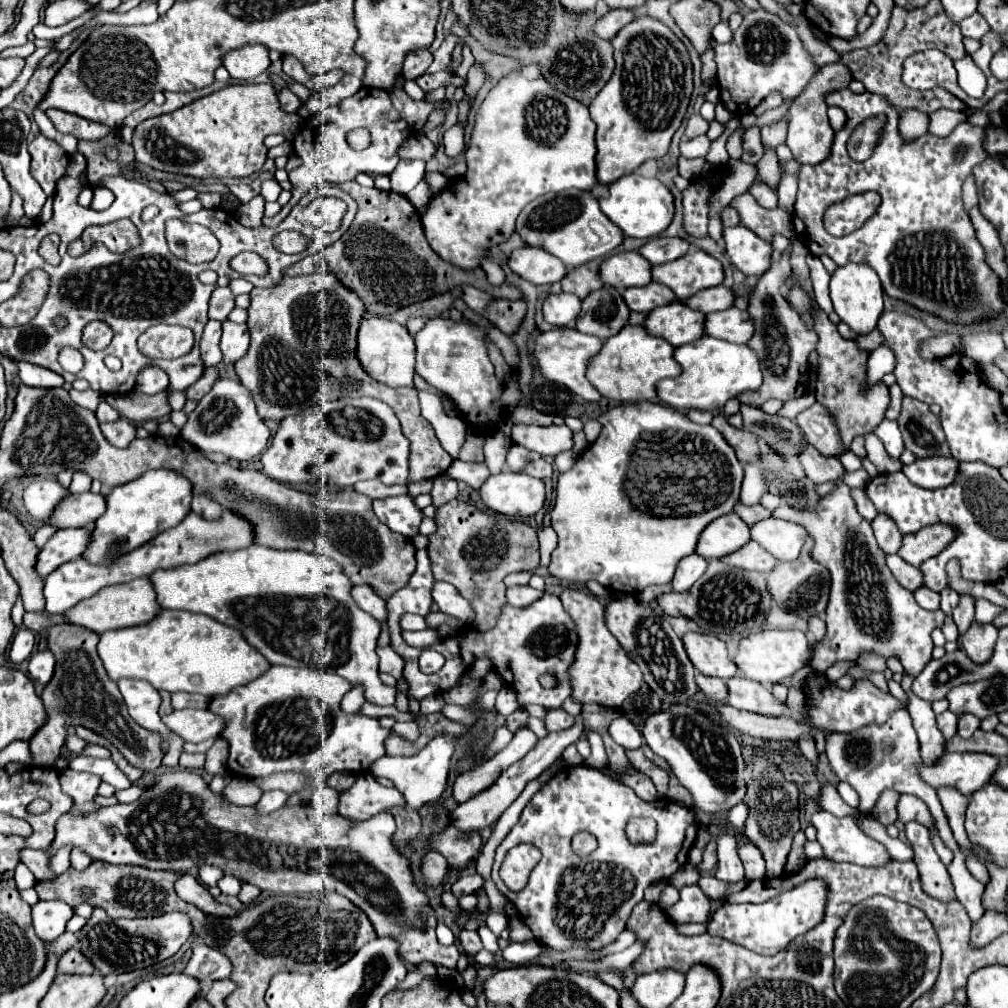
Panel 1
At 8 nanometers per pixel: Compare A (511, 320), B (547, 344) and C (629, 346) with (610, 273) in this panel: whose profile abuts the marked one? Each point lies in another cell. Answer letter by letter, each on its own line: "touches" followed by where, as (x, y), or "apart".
A: apart
B: apart
C: apart

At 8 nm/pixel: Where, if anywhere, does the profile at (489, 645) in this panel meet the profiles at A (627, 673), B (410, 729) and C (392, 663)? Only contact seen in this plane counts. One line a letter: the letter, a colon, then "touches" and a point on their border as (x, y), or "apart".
A: touches (575, 644)
B: apart
C: touches (400, 656)

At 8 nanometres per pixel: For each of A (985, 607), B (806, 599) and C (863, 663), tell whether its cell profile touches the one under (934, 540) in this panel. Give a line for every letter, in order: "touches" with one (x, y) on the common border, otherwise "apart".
A: apart
B: apart
C: apart

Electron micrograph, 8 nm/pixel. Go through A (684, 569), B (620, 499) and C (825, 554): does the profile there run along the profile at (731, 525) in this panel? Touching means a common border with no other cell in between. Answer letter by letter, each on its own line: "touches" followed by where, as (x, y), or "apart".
A: touches (702, 556)
B: touches (707, 525)
C: apart

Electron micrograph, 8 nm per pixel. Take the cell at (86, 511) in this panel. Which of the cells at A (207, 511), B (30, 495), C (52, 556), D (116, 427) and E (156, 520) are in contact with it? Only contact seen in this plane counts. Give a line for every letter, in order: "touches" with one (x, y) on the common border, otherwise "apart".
A: apart
B: touches (55, 507)
C: touches (74, 527)
D: apart
E: touches (103, 512)

